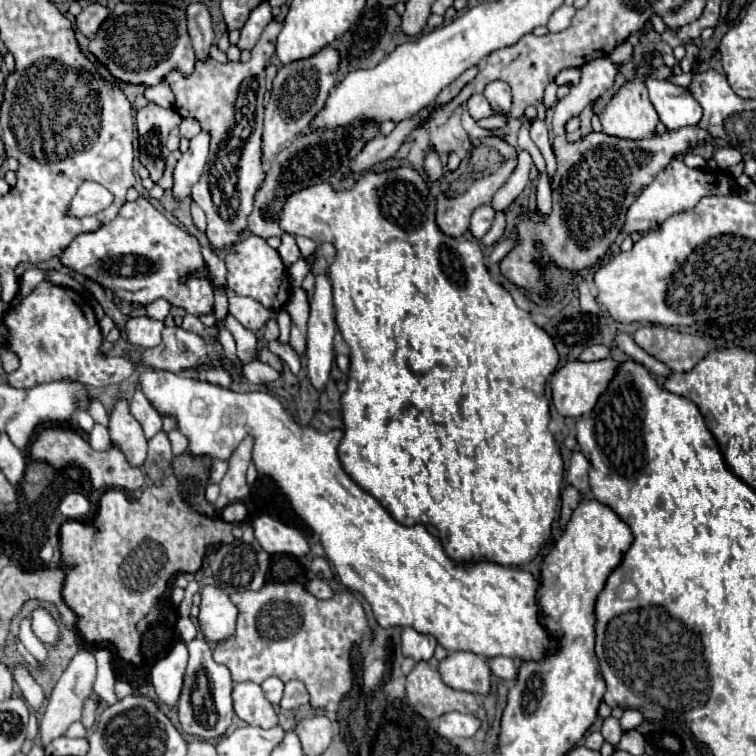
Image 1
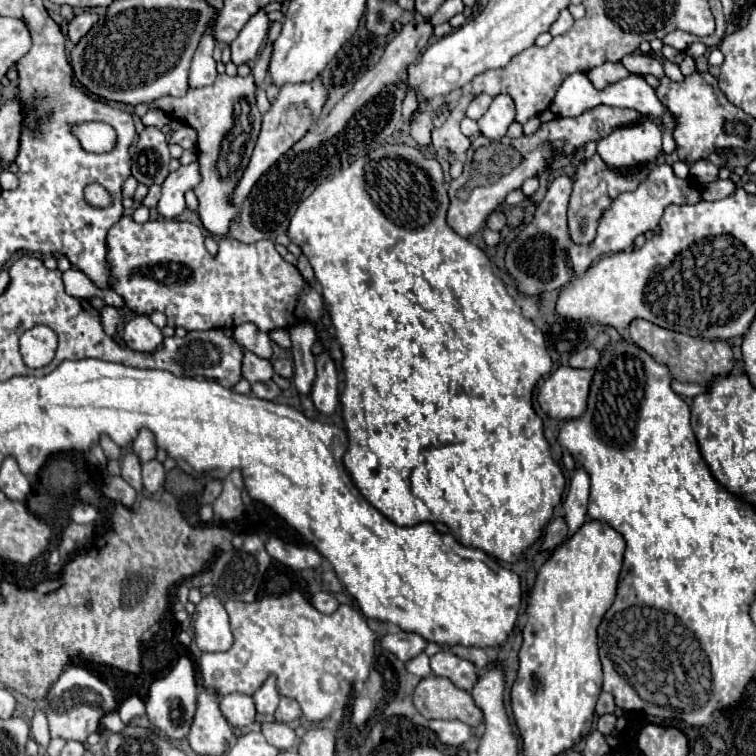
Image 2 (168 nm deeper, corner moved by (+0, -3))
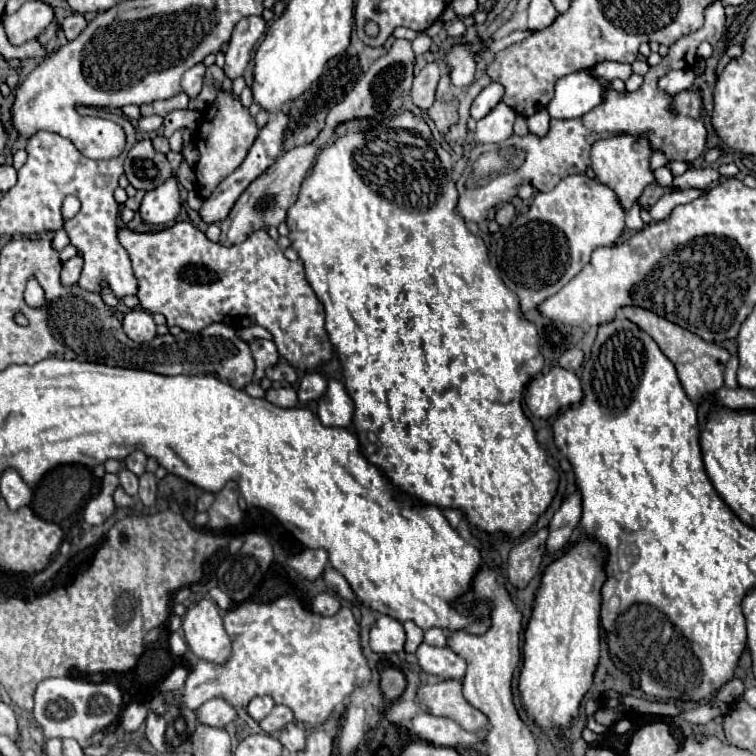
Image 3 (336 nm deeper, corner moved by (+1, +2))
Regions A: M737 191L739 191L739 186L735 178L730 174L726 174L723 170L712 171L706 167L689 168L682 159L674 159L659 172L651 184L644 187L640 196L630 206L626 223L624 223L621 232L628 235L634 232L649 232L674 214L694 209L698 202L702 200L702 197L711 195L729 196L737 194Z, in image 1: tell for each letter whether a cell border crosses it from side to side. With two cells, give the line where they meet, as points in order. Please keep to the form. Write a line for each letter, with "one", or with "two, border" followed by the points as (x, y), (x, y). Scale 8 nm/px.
A: one

